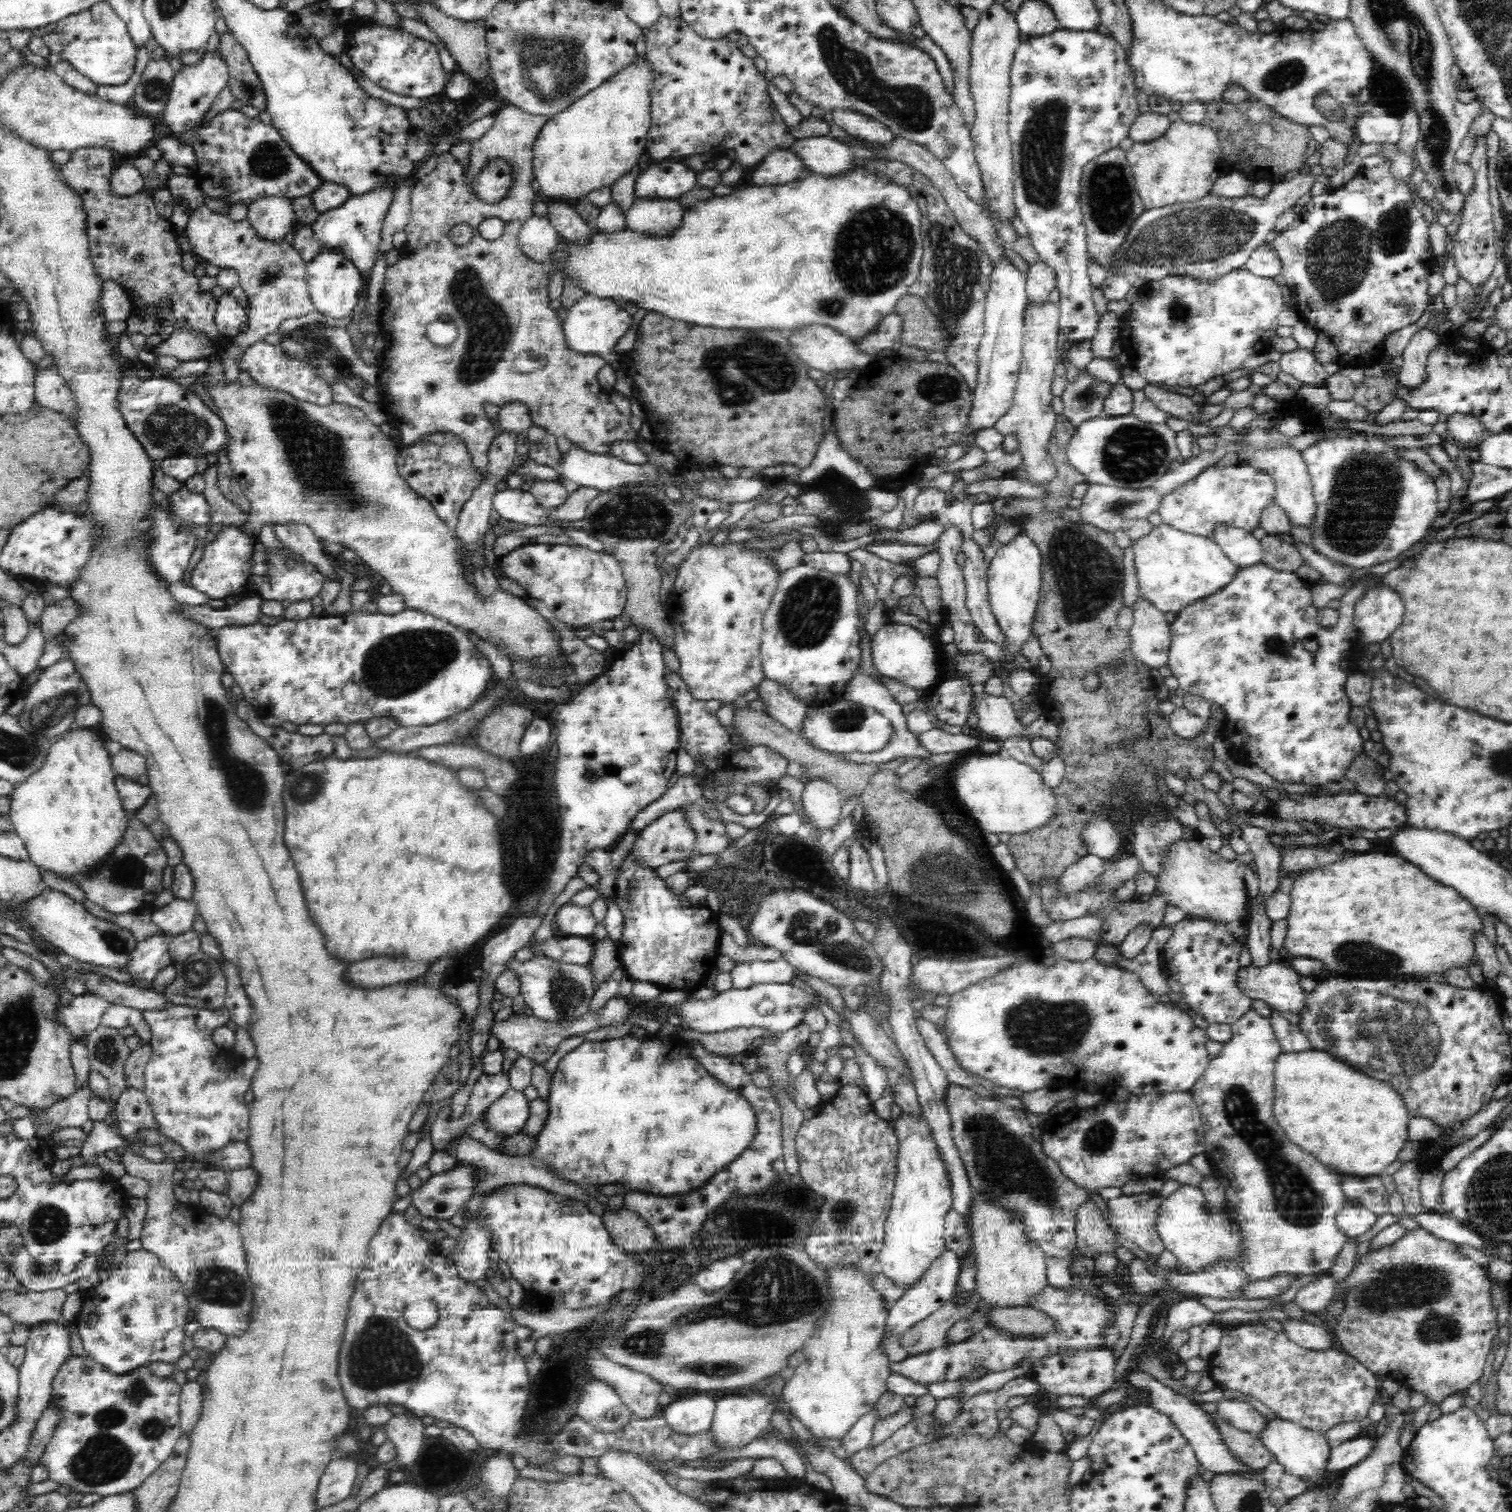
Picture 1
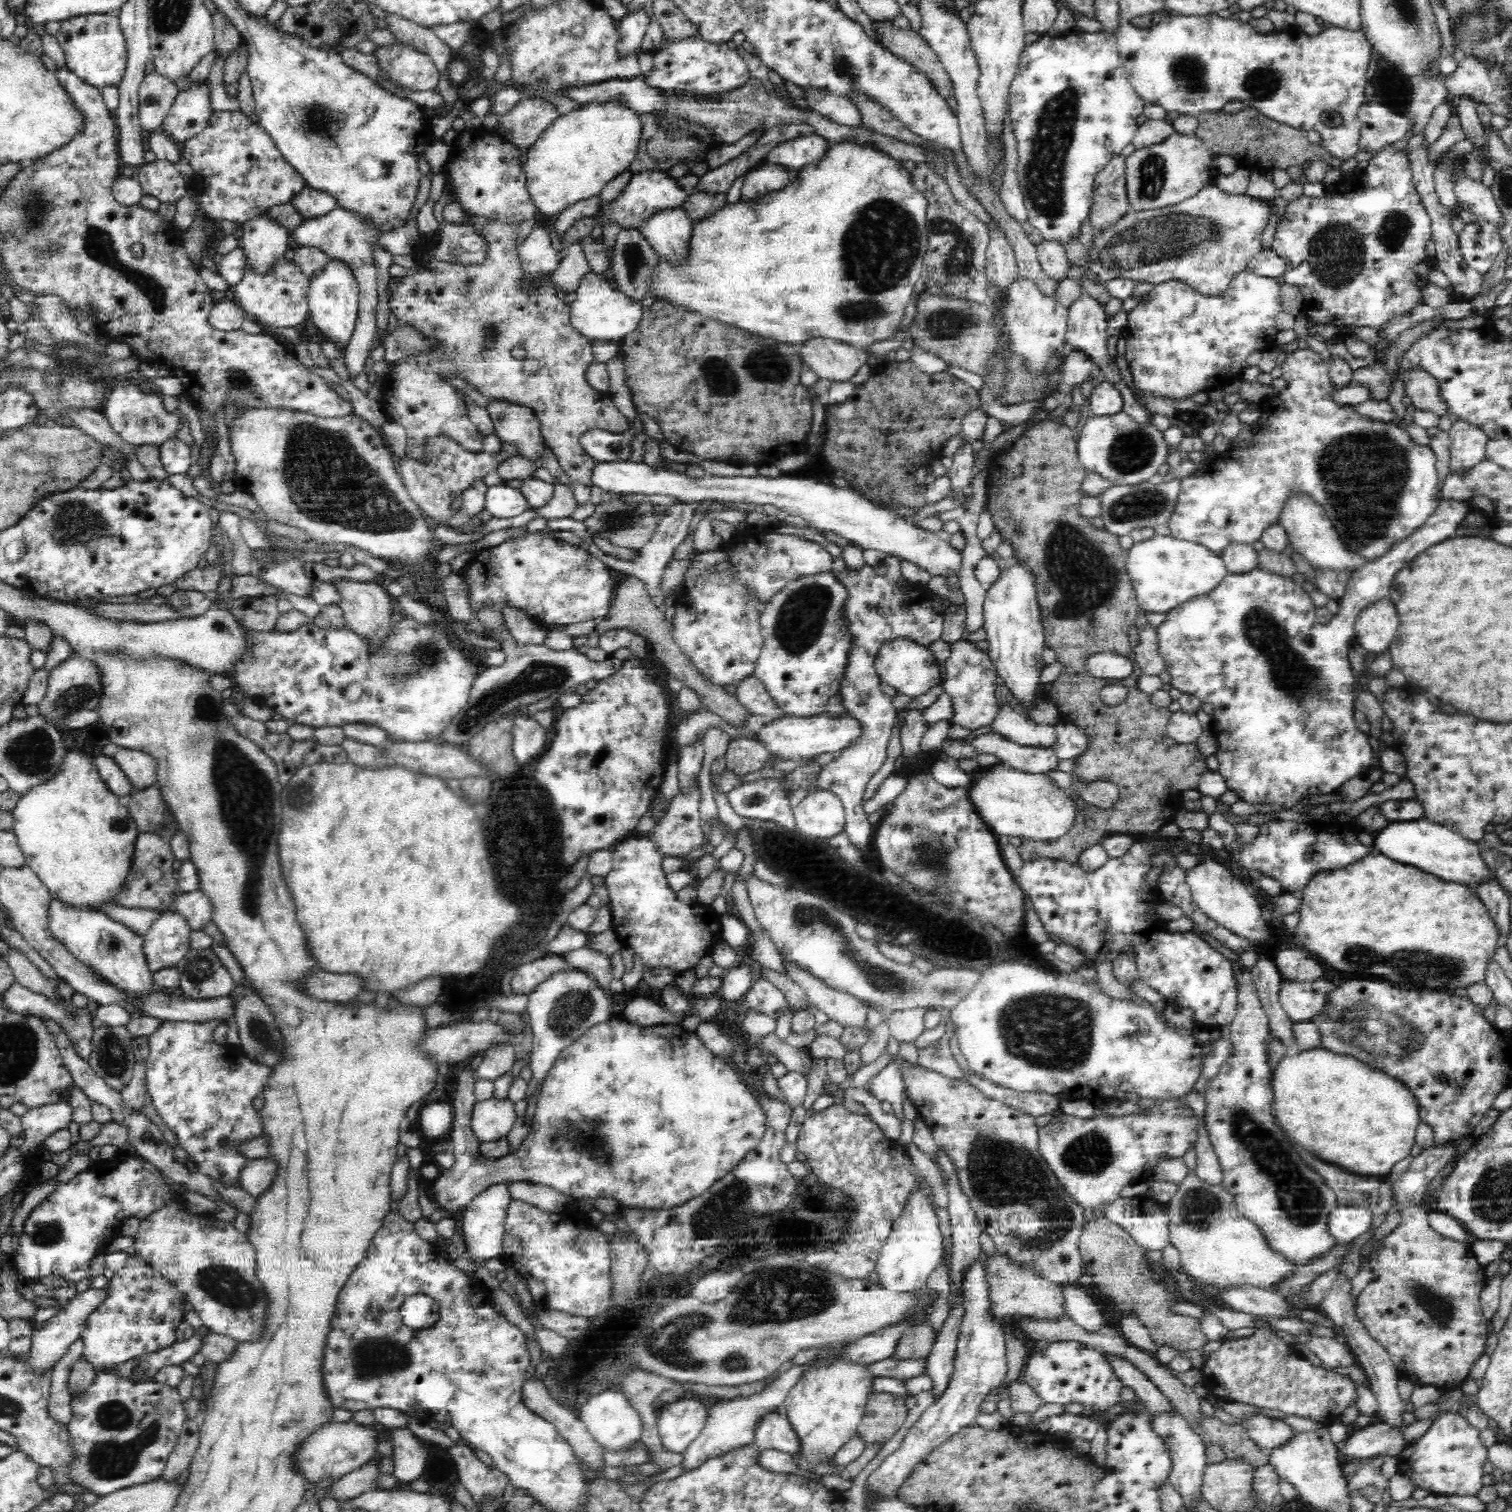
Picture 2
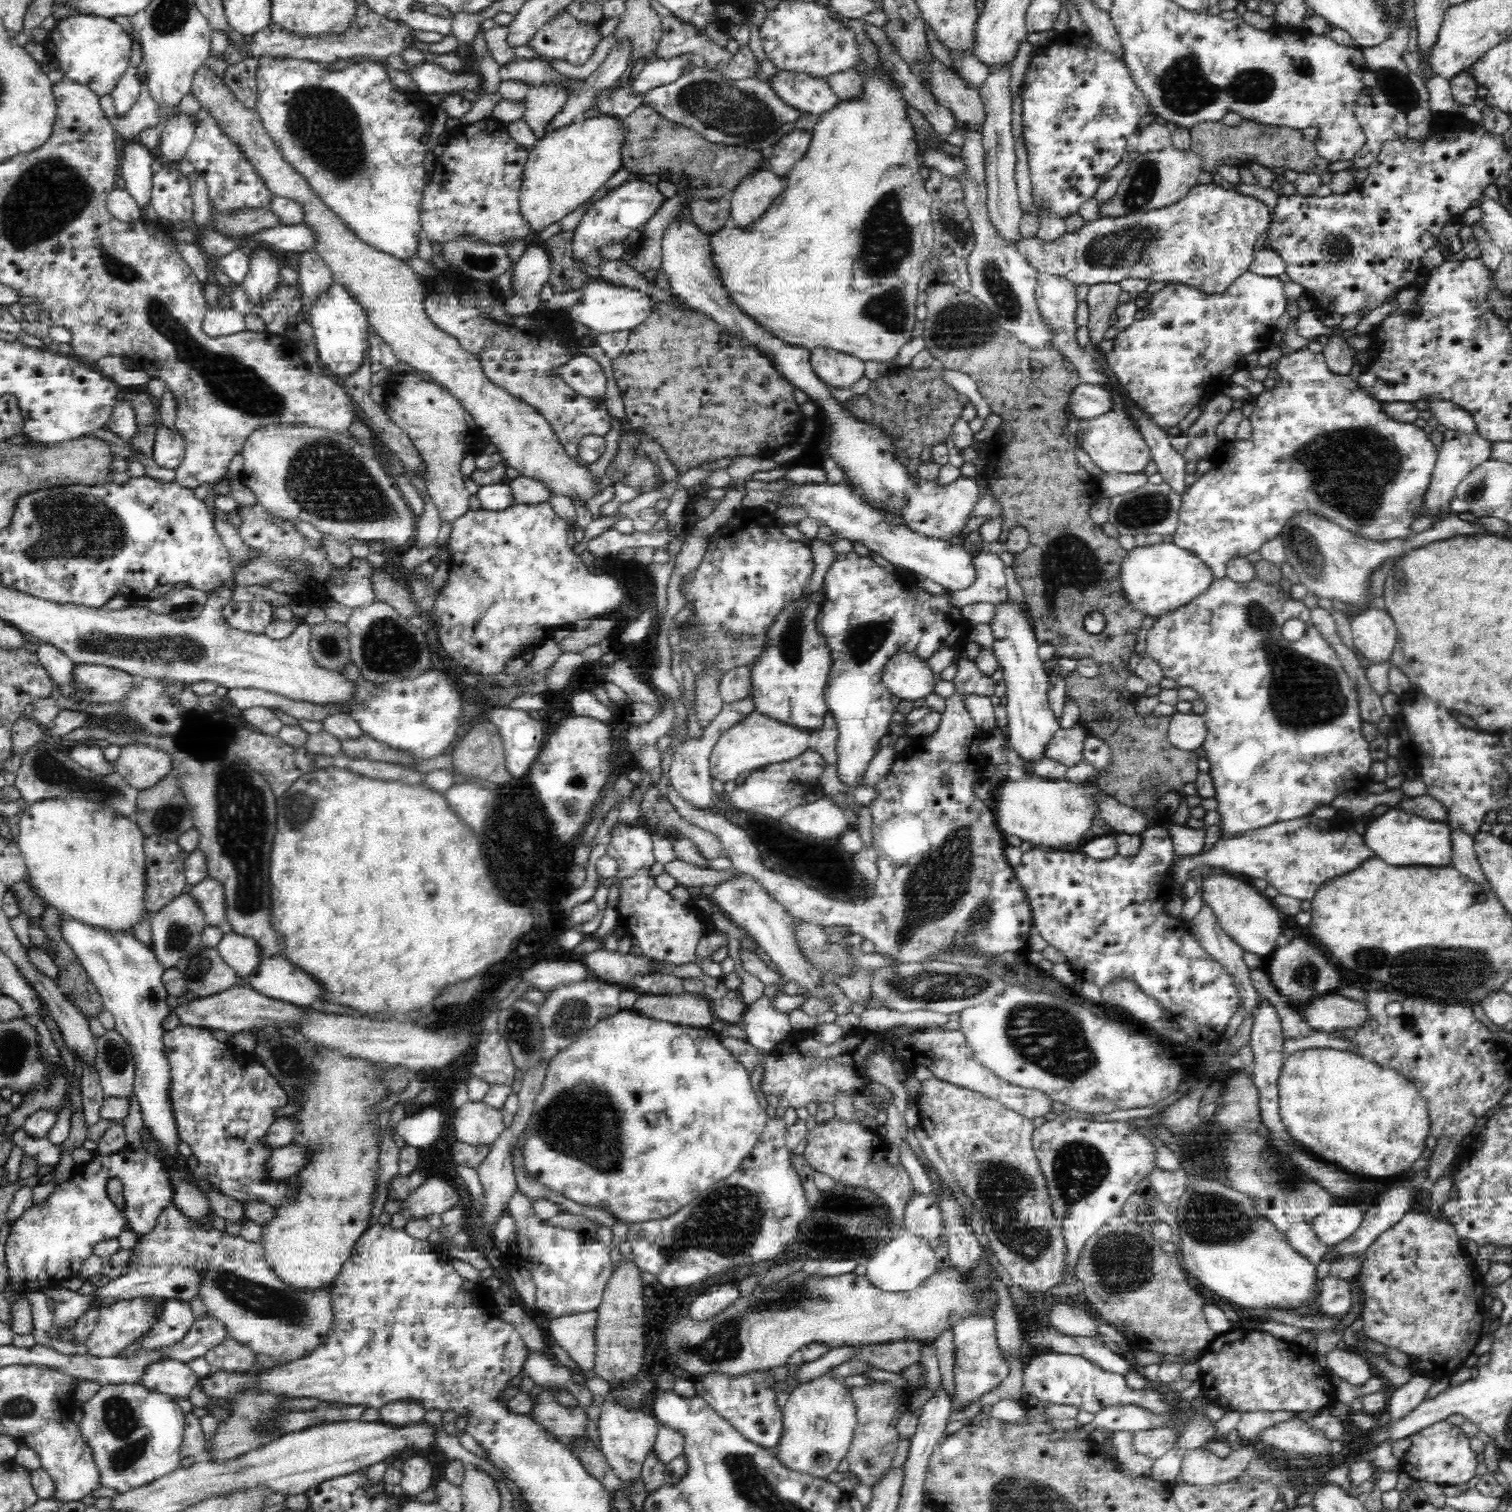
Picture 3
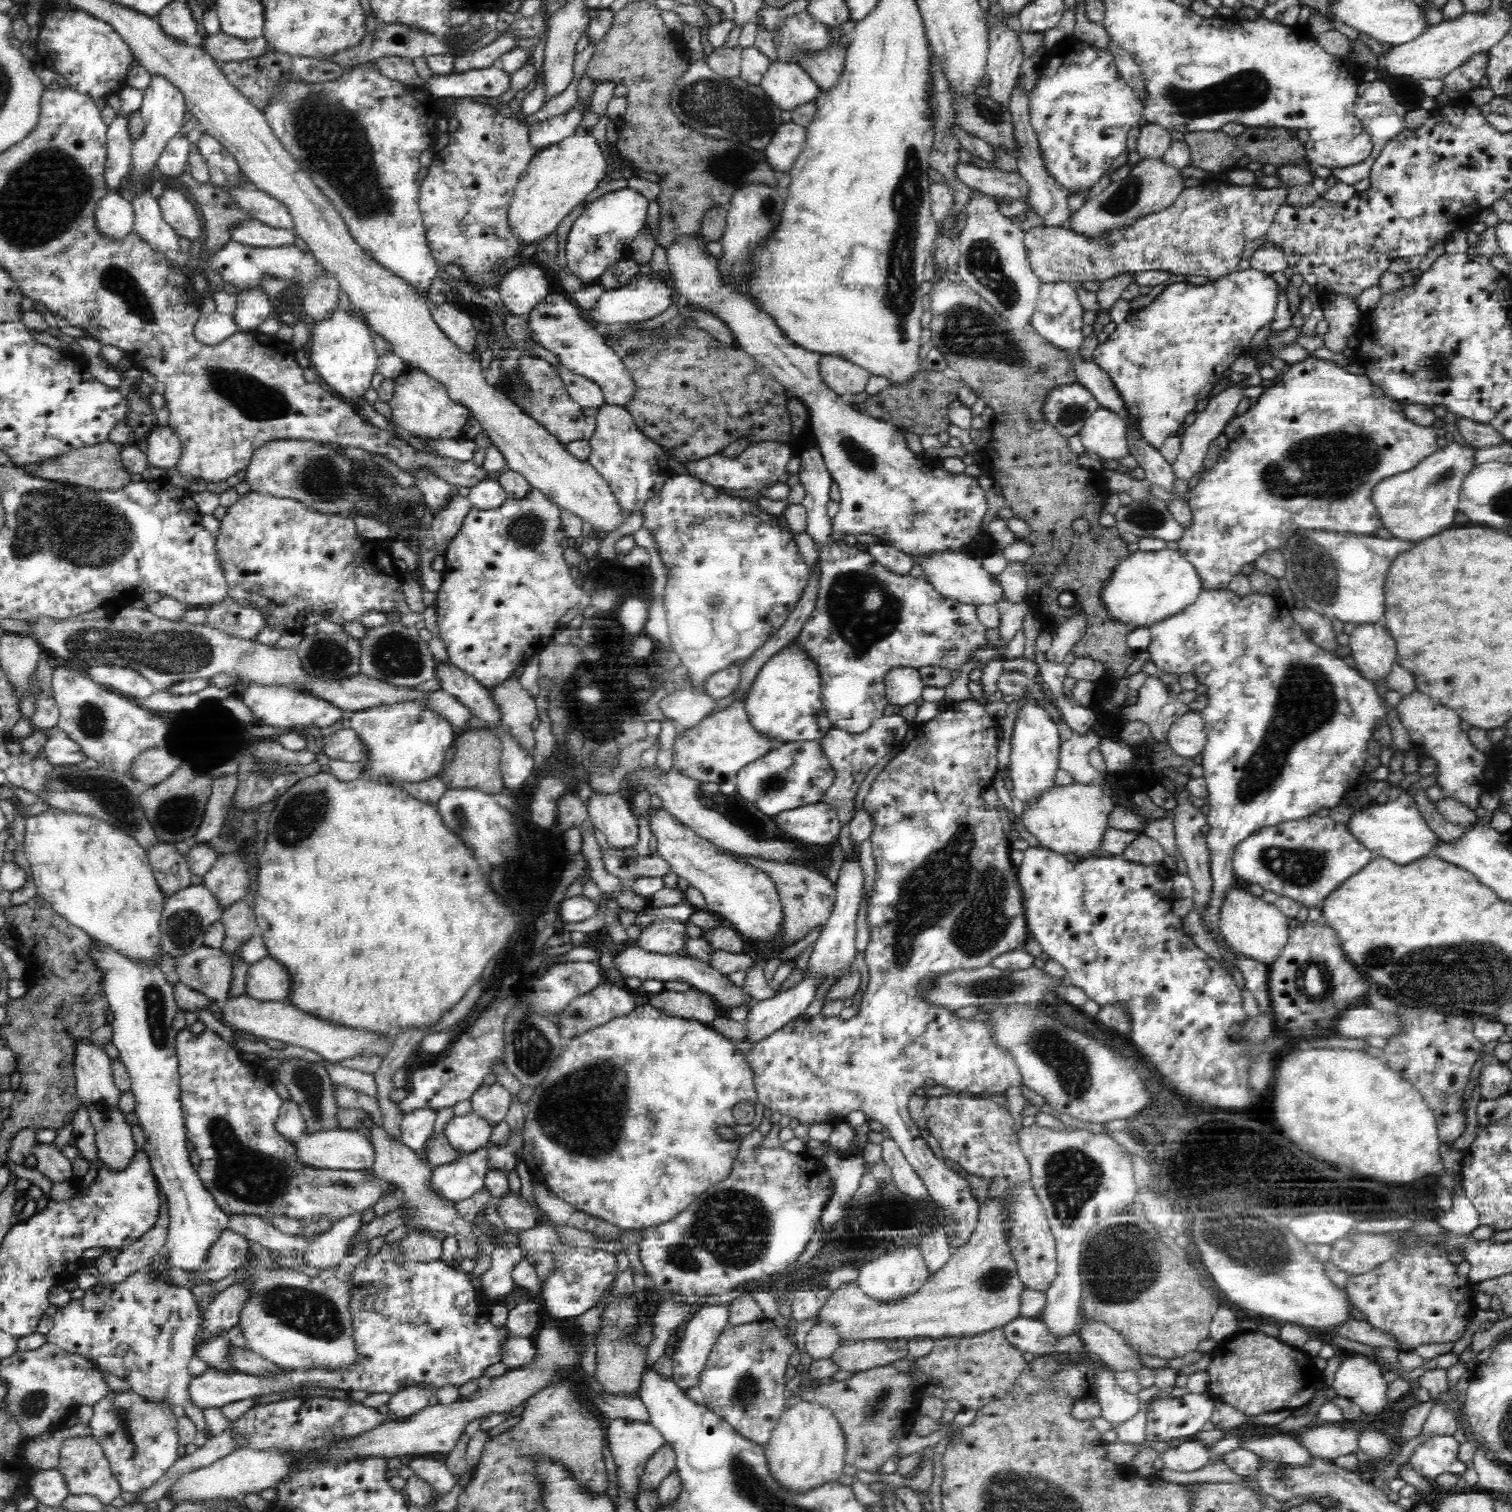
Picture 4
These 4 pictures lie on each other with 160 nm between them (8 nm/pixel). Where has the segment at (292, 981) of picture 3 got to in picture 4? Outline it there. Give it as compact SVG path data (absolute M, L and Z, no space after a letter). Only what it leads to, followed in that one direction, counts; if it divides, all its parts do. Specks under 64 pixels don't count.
M266 955L247 970L247 994L259 1002L280 1002L290 994L290 975L276 959Z

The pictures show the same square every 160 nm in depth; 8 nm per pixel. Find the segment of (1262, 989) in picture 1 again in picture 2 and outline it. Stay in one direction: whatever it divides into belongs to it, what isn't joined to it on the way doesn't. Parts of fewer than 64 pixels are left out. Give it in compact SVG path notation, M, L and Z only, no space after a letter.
M1282 979L1279 984L1279 1002L1293 1022L1310 1022L1327 1010L1327 995L1310 990L1301 983Z

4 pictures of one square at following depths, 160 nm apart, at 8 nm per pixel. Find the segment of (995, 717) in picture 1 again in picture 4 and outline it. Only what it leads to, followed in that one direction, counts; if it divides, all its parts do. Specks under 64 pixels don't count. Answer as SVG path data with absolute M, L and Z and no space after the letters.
M1092 730L1085 735L1073 734L1069 740L1061 742L1059 768L1068 771L1076 783L1102 784L1108 774L1096 770L1088 760L1088 752L1097 748L1101 739Z

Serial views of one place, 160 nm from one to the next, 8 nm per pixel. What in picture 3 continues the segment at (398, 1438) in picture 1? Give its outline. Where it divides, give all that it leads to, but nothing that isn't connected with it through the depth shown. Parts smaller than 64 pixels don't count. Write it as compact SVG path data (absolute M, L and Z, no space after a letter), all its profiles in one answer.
M412 1456L404 1462L401 1469L403 1497L415 1498L426 1492L432 1484L432 1465L422 1456Z

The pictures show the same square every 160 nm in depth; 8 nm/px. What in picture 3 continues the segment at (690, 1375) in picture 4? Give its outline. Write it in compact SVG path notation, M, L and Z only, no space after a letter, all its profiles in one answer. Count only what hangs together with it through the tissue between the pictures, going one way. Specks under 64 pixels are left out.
M737 1280L708 1288L692 1300L692 1306L689 1308L690 1318L698 1322L714 1318L739 1297L738 1288Z

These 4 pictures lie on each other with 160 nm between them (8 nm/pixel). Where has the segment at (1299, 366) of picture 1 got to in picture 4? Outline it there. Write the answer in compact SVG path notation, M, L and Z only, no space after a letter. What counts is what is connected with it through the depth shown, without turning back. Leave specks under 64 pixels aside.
M1315 356L1300 364L1290 365L1288 372L1281 376L1282 380L1270 388L1258 398L1255 406L1244 413L1235 414L1223 429L1223 434L1228 437L1227 450L1222 453L1222 458L1208 471L1199 483L1188 492L1189 507L1191 508L1191 527L1184 530L1179 542L1179 552L1194 566L1198 577L1201 578L1202 590L1226 590L1229 582L1241 572L1242 566L1252 564L1256 558L1262 556L1266 551L1282 551L1290 542L1292 535L1300 530L1337 531L1339 534L1372 535L1375 530L1383 528L1381 517L1373 505L1373 488L1385 478L1393 477L1394 474L1405 473L1414 469L1414 466L1435 454L1438 448L1436 431L1432 427L1415 424L1406 418L1405 404L1398 403L1384 396L1380 388L1365 374L1355 374L1347 371L1345 367L1332 364L1332 361L1318 359Z

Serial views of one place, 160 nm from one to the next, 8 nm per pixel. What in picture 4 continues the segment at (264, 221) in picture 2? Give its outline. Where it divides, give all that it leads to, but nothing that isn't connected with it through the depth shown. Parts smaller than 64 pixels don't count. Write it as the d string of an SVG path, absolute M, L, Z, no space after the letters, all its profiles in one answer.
M260 287L238 290L237 307L232 312L234 322L238 325L238 333L249 333L258 331L258 326L267 318L270 318L272 309L276 304L270 301L268 296L264 294L264 290Z

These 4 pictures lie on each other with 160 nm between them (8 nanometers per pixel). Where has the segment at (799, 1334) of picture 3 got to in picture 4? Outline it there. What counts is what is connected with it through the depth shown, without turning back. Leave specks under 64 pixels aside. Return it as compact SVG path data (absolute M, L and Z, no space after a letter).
M986 1198L979 1206L976 1228L968 1241L953 1250L948 1262L934 1274L929 1275L924 1286L910 1296L892 1302L878 1302L868 1297L857 1282L842 1283L836 1292L831 1292L826 1304L818 1312L818 1320L834 1324L842 1340L862 1341L868 1338L891 1339L969 1337L995 1328L1006 1326L1019 1316L1020 1295L1025 1285L1018 1276L1014 1257L1006 1236L1006 1209L998 1201Z

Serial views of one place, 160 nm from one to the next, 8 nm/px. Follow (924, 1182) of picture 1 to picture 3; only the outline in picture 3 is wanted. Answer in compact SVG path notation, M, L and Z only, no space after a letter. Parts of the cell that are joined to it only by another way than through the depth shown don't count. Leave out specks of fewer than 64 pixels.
M899 1232L887 1242L886 1246L876 1250L867 1259L865 1275L872 1286L889 1293L906 1293L916 1289L930 1274L938 1269L934 1250L930 1248L925 1239L912 1233L902 1234Z

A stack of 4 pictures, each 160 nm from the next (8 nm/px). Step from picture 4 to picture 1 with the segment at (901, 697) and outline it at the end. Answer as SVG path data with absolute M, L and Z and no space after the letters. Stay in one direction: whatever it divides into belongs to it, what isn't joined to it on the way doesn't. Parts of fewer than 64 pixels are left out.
M888 619L871 639L873 666L881 677L900 681L918 693L932 691L942 679L938 665L940 651L933 643L920 630Z

